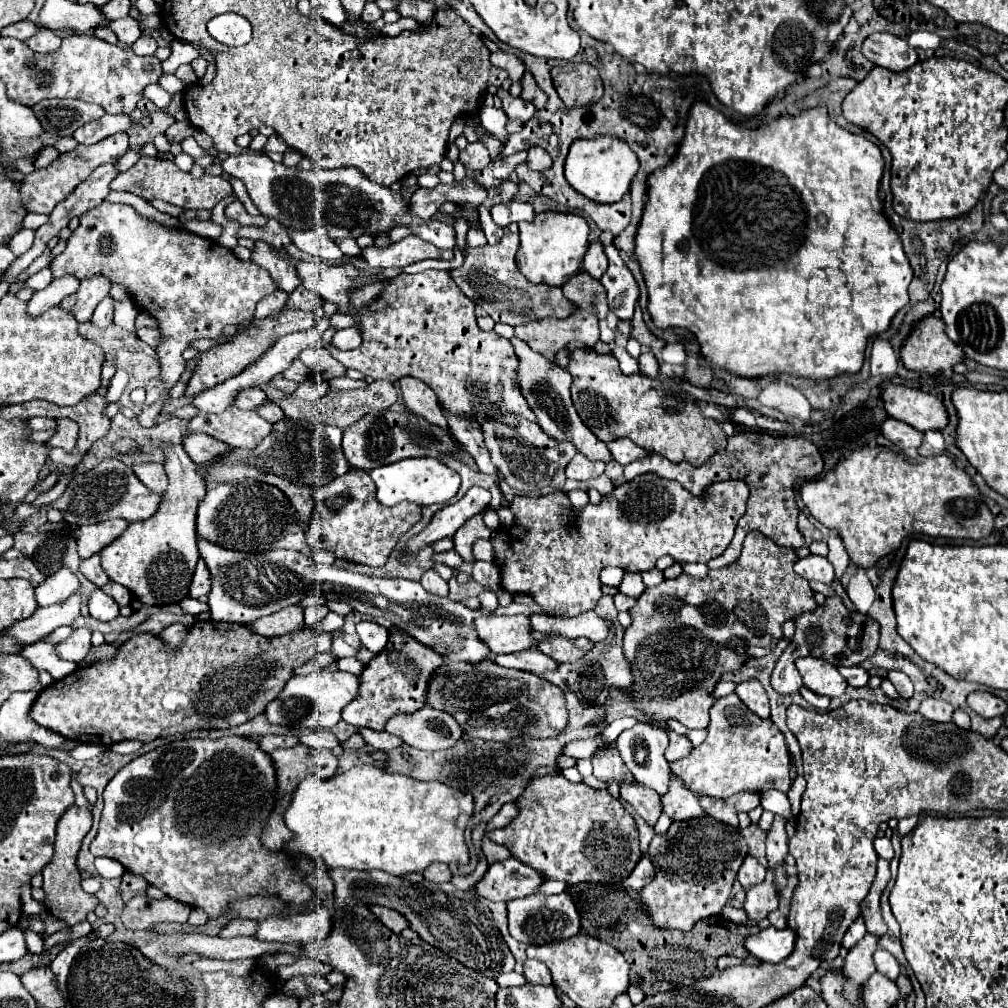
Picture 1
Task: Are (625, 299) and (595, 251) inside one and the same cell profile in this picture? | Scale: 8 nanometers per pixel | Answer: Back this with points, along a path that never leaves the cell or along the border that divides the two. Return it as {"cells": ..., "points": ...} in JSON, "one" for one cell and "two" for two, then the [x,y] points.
{"cells":"two","points":[[601,280],[601,277],[605,274],[605,271],[608,269],[608,259],[604,252],[604,246]]}

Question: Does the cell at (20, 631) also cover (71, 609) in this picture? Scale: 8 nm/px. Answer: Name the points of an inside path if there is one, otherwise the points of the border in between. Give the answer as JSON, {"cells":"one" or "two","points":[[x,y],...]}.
{"cells":"one","points":[[45,623]]}

